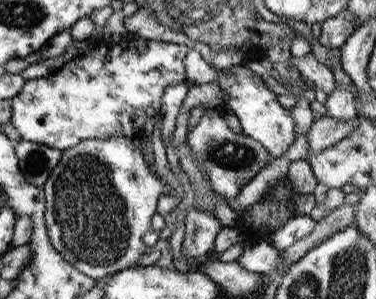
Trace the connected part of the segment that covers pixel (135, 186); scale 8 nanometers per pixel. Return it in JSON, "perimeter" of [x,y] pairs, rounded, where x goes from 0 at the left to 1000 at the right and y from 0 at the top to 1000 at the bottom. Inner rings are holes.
{"perimeter":[[[295,455],[285,462],[237,462],[210,472],[210,482],[165,505],[157,542],[136,565],[112,622],[117,656],[114,749],[125,766],[125,789],[136,823],[181,876],[194,896],[205,900],[218,920],[261,936],[277,923],[309,913],[330,896],[354,890],[356,876],[383,849],[388,823],[380,813],[380,789],[402,769],[402,722],[415,716],[412,682],[428,642],[439,649],[449,625],[412,585],[380,538],[380,518],[364,498],[364,475],[356,462],[322,455]]]}

